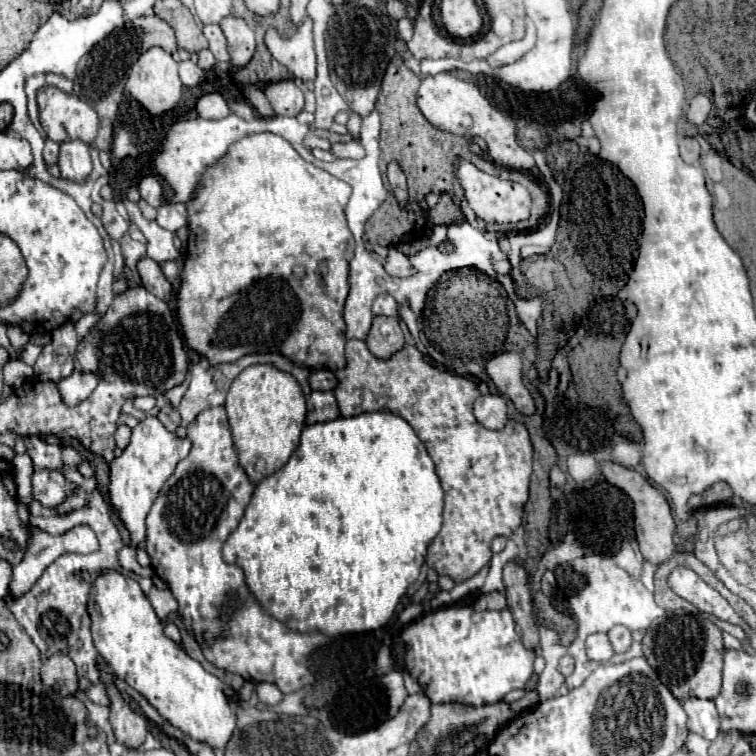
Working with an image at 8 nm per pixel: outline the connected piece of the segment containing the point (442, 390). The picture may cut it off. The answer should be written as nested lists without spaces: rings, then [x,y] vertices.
[[[352,339],[346,343],[346,359],[348,365],[336,373],[338,387],[334,389],[334,395],[338,393],[336,397],[340,413],[344,417],[352,417],[358,413],[386,409],[390,413],[400,415],[414,427],[416,435],[422,439],[430,457],[436,463],[436,473],[446,493],[444,523],[440,533],[428,547],[426,563],[434,567],[438,575],[450,575],[456,583],[474,577],[492,559],[490,551],[492,539],[498,535],[512,535],[522,525],[524,505],[528,501],[528,483],[532,475],[532,453],[534,453],[526,427],[518,421],[508,421],[506,427],[500,431],[490,431],[482,427],[472,413],[472,401],[476,399],[478,387],[462,375],[450,375],[448,371],[440,371],[428,365],[414,345],[404,345],[404,349],[392,355],[388,361],[382,361],[368,351],[364,341]]]

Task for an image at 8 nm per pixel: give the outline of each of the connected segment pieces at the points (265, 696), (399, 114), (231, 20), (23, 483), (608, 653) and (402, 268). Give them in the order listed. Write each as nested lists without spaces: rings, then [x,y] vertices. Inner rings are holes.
[[[256,683],[256,695],[266,705],[276,705],[284,697],[282,691],[276,685],[270,685],[270,683]]]
[[[396,53],[392,57],[386,73],[384,73],[382,89],[380,89],[380,95],[378,95],[378,101],[376,101],[376,111],[380,113],[380,119],[382,119],[382,133],[380,133],[382,159],[396,159],[400,163],[402,171],[408,175],[410,197],[420,201],[430,191],[452,193],[456,203],[462,207],[465,220],[472,227],[480,231],[504,231],[502,225],[488,226],[485,221],[476,217],[476,213],[470,209],[470,205],[466,205],[466,197],[462,193],[462,187],[458,185],[458,179],[444,179],[444,177],[454,177],[454,157],[466,157],[466,161],[474,163],[476,167],[484,169],[486,173],[498,173],[500,175],[500,167],[490,163],[490,161],[484,161],[482,157],[478,157],[474,153],[470,153],[468,141],[464,137],[438,131],[434,125],[430,125],[416,105],[418,85],[420,85],[420,77],[414,75],[404,65],[402,55]],[[412,155],[414,155],[414,163],[412,163]]]
[[[226,17],[220,21],[220,27],[228,39],[228,51],[232,55],[232,63],[244,67],[256,49],[254,29],[240,17]]]
[[[22,453],[22,455],[16,455],[12,459],[12,465],[14,465],[14,481],[16,481],[16,489],[18,489],[18,497],[24,505],[30,503],[30,497],[32,497],[32,487],[30,487],[30,479],[32,479],[32,459]]]
[[[594,633],[586,639],[586,651],[592,661],[610,661],[614,657],[614,649],[606,633]]]
[[[390,249],[390,255],[386,259],[384,269],[392,275],[392,277],[412,277],[416,273],[416,269],[410,265],[410,259],[406,255],[402,255],[398,249]]]

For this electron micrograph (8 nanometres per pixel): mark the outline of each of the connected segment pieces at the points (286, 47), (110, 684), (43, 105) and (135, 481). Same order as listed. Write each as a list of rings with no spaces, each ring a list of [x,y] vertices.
[[[306,19],[292,37],[282,37],[270,29],[265,34],[265,44],[278,63],[282,63],[294,79],[314,81],[316,53],[312,41],[312,21]]]
[[[98,661],[98,669],[102,671],[102,681],[106,685],[106,693],[110,699],[110,723],[116,735],[116,741],[128,749],[136,749],[144,743],[148,733],[148,721],[142,715],[134,715],[134,711],[120,697],[120,691],[114,685],[112,673]]]
[[[54,85],[38,89],[36,101],[42,129],[50,139],[58,143],[82,139],[88,145],[94,141],[98,131],[98,115],[86,101]]]
[[[152,415],[132,429],[130,445],[110,463],[110,501],[130,531],[132,545],[136,547],[146,539],[146,515],[150,513],[162,485],[174,473],[178,461],[190,453],[190,439],[180,439]]]

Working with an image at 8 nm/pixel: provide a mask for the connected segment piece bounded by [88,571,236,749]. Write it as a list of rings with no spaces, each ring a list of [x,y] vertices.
[[[104,571],[98,575],[90,589],[90,605],[88,605],[90,621],[92,621],[92,639],[94,645],[104,659],[104,663],[110,667],[110,671],[120,679],[126,681],[130,687],[134,687],[146,701],[174,727],[178,727],[182,733],[196,741],[204,741],[210,747],[224,749],[234,727],[236,727],[236,705],[226,695],[226,685],[214,677],[212,673],[204,671],[198,661],[194,661],[180,643],[174,643],[170,637],[164,635],[164,623],[154,613],[150,601],[142,593],[140,585],[124,577],[118,571]]]

